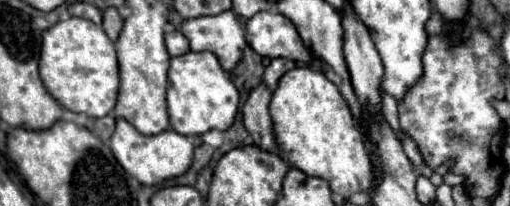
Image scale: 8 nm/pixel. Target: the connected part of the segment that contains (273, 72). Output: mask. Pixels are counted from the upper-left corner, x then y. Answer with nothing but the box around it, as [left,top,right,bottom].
[263,59,295,91]

